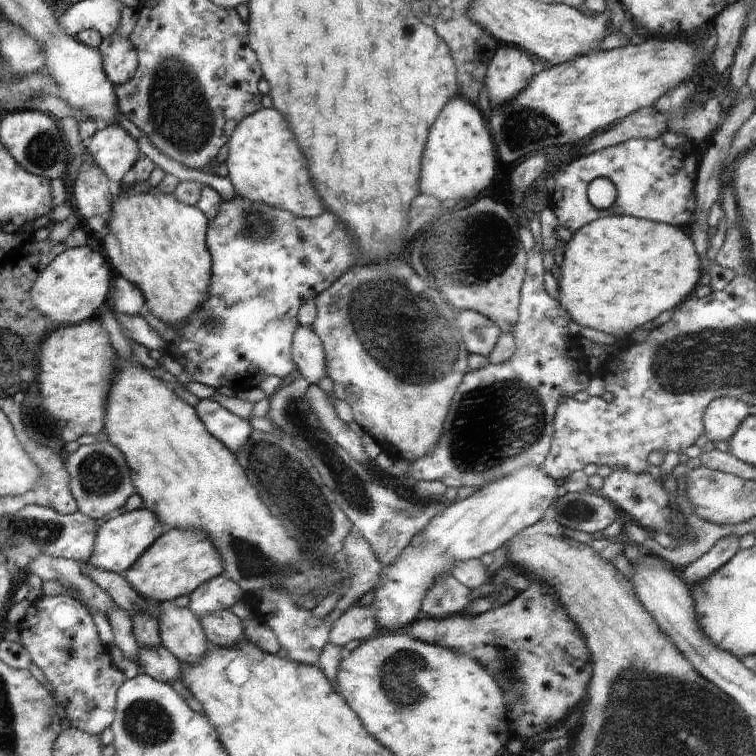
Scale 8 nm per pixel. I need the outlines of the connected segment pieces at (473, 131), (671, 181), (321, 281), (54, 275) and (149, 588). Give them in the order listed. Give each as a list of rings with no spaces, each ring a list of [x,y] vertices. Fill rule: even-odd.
[[[458,98],[451,99],[443,108],[429,131],[428,140],[421,163],[420,193],[433,195],[440,201],[476,200],[492,183],[496,174],[498,153],[493,144],[486,118],[481,115],[477,106],[462,102]]]
[[[667,131],[655,140],[629,139],[626,142],[607,147],[600,151],[580,154],[554,176],[556,188],[551,194],[551,207],[560,223],[574,235],[580,228],[595,222],[598,218],[608,216],[637,217],[650,221],[665,223],[674,227],[687,229],[695,214],[696,193],[694,191],[695,179],[700,166],[700,150],[696,143],[687,140],[684,136]],[[596,178],[608,178],[616,188],[616,202],[608,209],[598,210],[590,204],[586,190],[588,184]]]
[[[235,196],[233,200],[224,201],[218,210],[218,215],[210,220],[208,231],[206,234],[207,248],[212,260],[212,273],[210,289],[207,300],[179,327],[169,328],[163,323],[160,323],[154,316],[146,314],[144,319],[152,329],[162,338],[165,349],[163,350],[166,356],[174,359],[190,374],[192,382],[202,383],[216,389],[231,388],[234,392],[244,391],[247,388],[258,387],[260,379],[264,376],[274,375],[280,379],[288,376],[293,371],[297,370],[291,354],[291,345],[293,342],[294,332],[299,328],[297,322],[297,313],[304,302],[313,299],[320,295],[324,290],[327,290],[340,276],[343,276],[352,266],[356,266],[358,262],[358,248],[353,244],[350,234],[346,232],[346,228],[342,224],[336,224],[336,218],[330,216],[330,212],[324,212],[322,216],[312,219],[298,217],[290,212],[285,212],[281,209],[271,208],[264,204],[257,204],[247,199]]]
[[[88,246],[83,248],[72,248],[57,257],[39,276],[32,287],[32,302],[37,312],[40,312],[53,327],[75,326],[85,323],[88,318],[94,316],[94,312],[99,310],[100,306],[107,301],[106,295],[112,285],[109,278],[110,269],[104,261],[102,249],[95,249]]]
[[[170,528],[123,576],[140,597],[159,604],[189,596],[198,586],[222,574],[221,555],[204,532]]]

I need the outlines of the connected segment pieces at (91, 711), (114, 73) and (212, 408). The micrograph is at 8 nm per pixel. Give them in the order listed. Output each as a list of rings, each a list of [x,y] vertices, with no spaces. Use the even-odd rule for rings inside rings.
[[[70,595],[41,597],[32,602],[26,616],[16,626],[20,632],[19,644],[28,652],[32,663],[42,670],[46,680],[54,688],[54,697],[58,705],[66,711],[71,727],[89,733],[92,737],[100,736],[106,728],[111,727],[115,718],[117,691],[127,678],[112,664],[109,649],[102,645],[92,612],[76,597]]]
[[[112,34],[103,40],[99,50],[104,73],[112,85],[125,84],[134,76],[138,69],[138,60],[129,38]]]
[[[212,398],[200,399],[195,412],[206,431],[232,453],[238,453],[248,444],[253,431],[250,420],[231,414]]]

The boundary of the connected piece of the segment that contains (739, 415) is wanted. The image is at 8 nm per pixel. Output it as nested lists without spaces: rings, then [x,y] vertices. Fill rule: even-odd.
[[[734,398],[715,399],[703,415],[704,433],[711,442],[728,442],[749,416],[749,406]]]

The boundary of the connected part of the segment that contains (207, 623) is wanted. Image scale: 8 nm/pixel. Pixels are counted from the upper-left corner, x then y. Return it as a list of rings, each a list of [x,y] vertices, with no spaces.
[[[230,609],[208,614],[201,621],[210,646],[233,648],[245,637],[246,622],[237,618]]]

